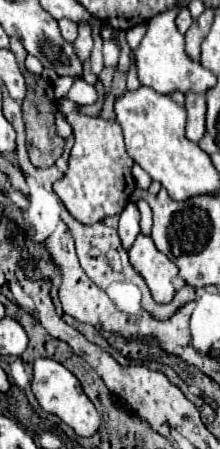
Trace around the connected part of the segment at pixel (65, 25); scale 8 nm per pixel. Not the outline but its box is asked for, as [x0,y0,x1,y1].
[58,18,78,42]

